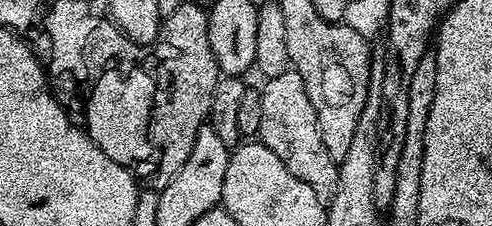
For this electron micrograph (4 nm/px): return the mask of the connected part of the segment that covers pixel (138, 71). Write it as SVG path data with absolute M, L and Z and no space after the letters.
M136 45L132 55L116 51L110 55L106 73L98 79L86 100L86 130L110 161L118 161L127 171L132 172L145 188L159 189L168 179L160 165L164 163L164 141L154 139L144 131L146 117L156 117L156 111L170 111L170 103L156 99L154 81L158 71L164 67L164 53L158 53L151 45Z

